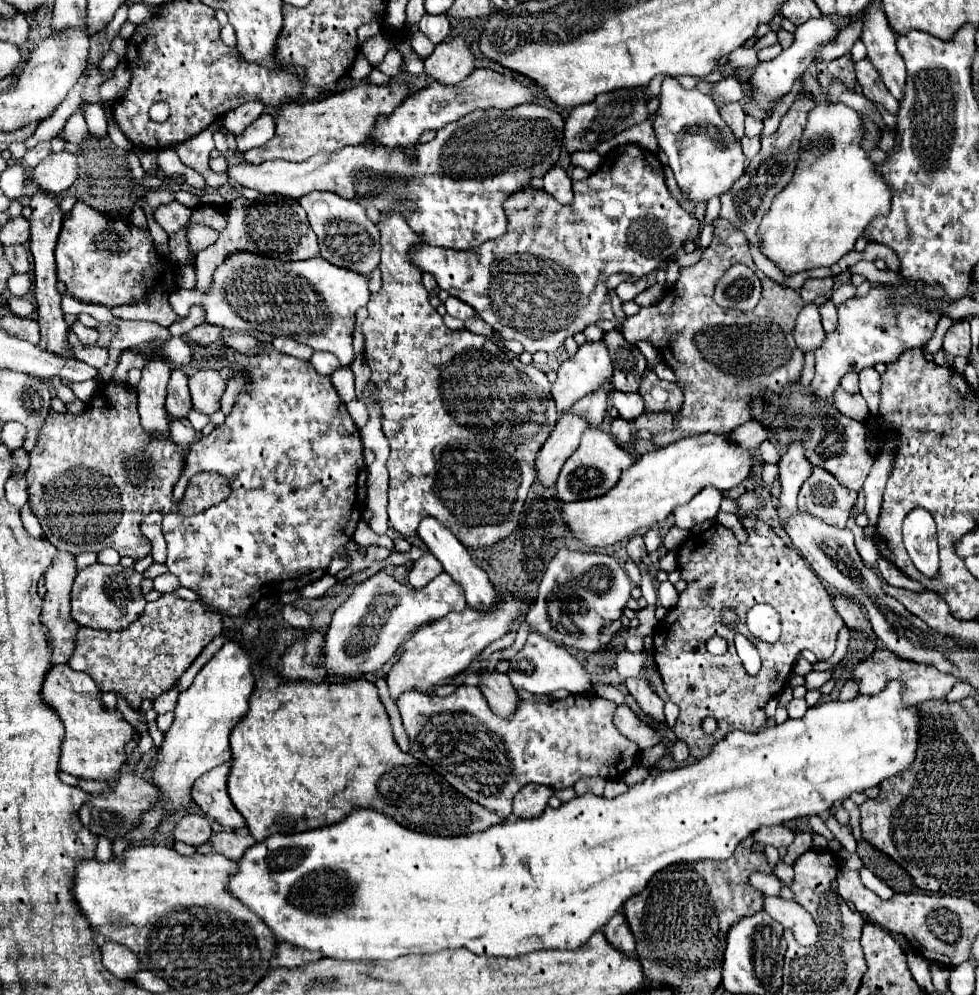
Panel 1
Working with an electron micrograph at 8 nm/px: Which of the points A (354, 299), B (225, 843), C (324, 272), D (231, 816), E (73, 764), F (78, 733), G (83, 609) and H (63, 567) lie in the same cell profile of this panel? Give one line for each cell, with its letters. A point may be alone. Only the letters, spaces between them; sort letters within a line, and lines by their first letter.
A C
B
D
E F
G
H

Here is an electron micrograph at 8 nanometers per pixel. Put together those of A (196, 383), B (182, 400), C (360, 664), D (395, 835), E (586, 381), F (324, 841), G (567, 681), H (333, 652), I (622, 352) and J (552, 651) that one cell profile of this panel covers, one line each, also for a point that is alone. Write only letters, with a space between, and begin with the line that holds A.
A
B
C H
D F
E
G J
I

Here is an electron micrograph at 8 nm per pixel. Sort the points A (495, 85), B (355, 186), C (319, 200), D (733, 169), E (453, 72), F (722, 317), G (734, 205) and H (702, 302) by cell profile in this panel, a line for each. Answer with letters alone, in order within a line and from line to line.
A
B
C
D
E
F H
G

